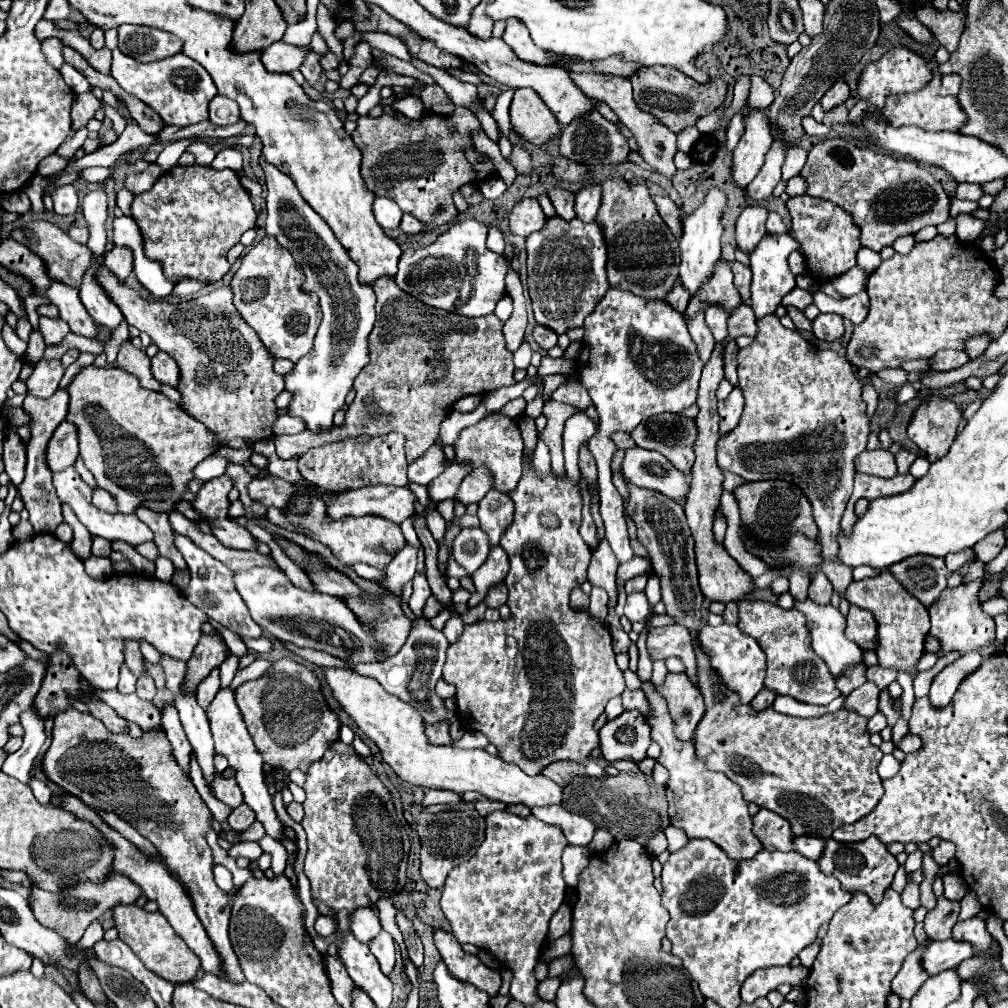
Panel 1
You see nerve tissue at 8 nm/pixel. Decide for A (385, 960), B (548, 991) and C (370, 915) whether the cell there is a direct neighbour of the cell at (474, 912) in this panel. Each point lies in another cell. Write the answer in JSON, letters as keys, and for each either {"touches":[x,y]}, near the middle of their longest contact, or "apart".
{"A":"apart","B":{"touches":[537,992]},"C":"apart"}

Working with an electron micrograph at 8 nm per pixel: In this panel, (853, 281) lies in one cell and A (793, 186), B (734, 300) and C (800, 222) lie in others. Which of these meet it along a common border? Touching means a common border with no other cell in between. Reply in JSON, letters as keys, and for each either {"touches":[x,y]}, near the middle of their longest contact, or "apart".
{"A":"apart","B":"apart","C":{"touches":[844,273]}}

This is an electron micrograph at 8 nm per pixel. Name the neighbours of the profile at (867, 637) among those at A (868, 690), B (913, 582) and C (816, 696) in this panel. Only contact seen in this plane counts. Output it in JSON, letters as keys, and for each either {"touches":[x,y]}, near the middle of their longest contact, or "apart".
{"A":"apart","B":"apart","C":"apart"}

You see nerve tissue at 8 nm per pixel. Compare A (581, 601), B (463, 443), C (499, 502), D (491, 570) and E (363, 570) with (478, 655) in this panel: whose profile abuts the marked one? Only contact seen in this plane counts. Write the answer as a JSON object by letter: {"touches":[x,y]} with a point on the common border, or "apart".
{"A":{"touches":[570,605]},"B":{"touches":[519,479]},"C":{"touches":[513,516]},"D":{"touches":[508,560]},"E":"apart"}

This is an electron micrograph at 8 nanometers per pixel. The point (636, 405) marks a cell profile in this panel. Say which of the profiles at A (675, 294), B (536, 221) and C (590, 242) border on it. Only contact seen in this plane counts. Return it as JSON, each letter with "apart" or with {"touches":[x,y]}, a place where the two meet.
{"A":{"touches":[674,307]},"B":"apart","C":{"touches":[595,306]}}

